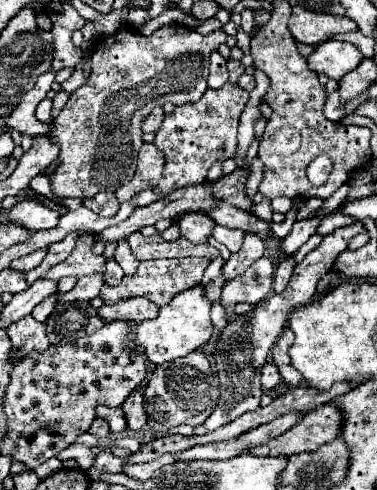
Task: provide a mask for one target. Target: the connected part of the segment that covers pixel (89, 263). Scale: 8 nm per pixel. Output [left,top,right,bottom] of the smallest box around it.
[44,234,104,280]

